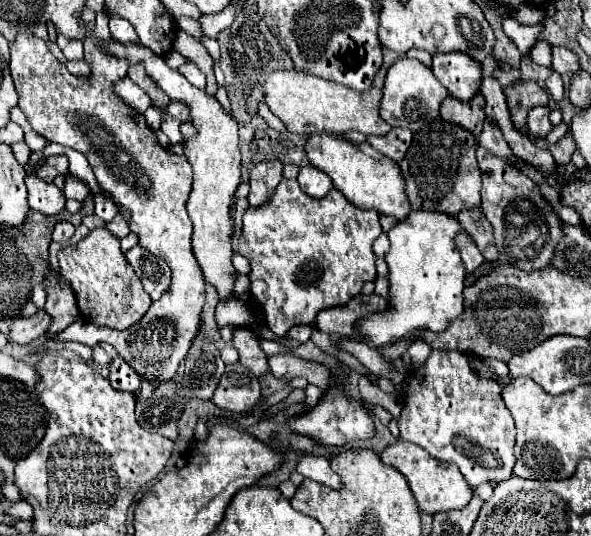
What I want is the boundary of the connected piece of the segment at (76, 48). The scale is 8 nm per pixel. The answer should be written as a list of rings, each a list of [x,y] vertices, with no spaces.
[[[70,40],[62,49],[62,52],[68,61],[82,60],[84,58],[83,43],[77,40]]]

